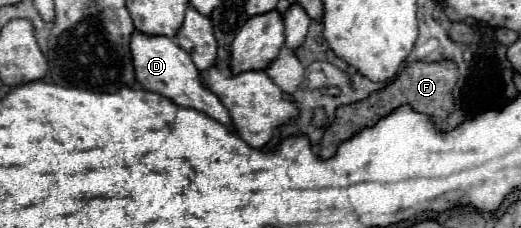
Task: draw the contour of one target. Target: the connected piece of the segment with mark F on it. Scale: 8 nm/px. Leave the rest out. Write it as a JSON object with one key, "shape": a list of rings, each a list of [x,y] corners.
{"shape":[[[450,60],[432,62],[432,64],[426,64],[426,62],[410,62],[410,64],[406,64],[406,68],[398,74],[398,78],[394,82],[386,84],[386,88],[370,94],[362,102],[340,106],[336,110],[336,120],[326,130],[326,134],[324,134],[322,142],[320,142],[320,148],[318,148],[318,156],[324,158],[324,160],[332,158],[336,154],[338,146],[344,140],[350,140],[354,134],[362,132],[364,128],[374,126],[380,118],[388,116],[394,108],[400,108],[400,106],[412,106],[420,114],[430,114],[432,122],[442,130],[442,126],[444,126],[444,122],[446,122],[448,114],[450,114],[448,110],[454,104],[454,100],[452,100],[452,88],[454,88],[456,80],[458,80],[458,68]]]}

